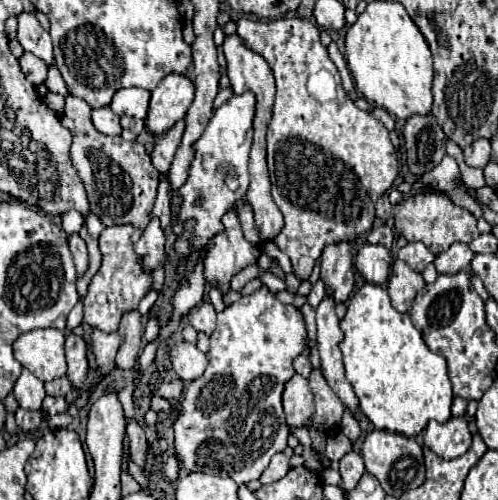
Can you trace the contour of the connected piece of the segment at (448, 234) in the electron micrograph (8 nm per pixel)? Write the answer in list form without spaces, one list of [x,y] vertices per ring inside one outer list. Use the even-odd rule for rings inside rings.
[[[425,191],[411,195],[393,205],[393,213],[395,213],[395,231],[403,235],[407,241],[425,243],[427,249],[435,255],[447,251],[449,245],[455,241],[471,243],[475,237],[479,237],[477,219],[467,209],[457,207],[445,193],[439,191]]]

